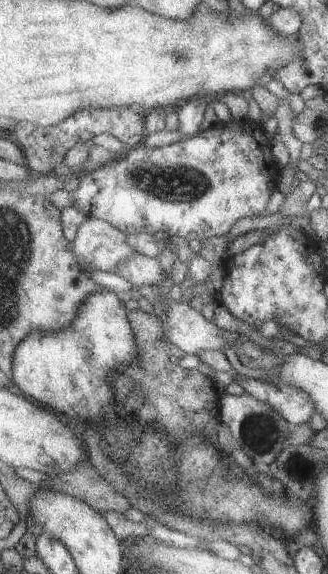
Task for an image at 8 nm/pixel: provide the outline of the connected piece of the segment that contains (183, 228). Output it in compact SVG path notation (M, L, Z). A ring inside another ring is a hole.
M231 118L227 123L220 123L219 126L203 129L198 136L192 136L186 140L174 142L169 146L162 148L148 148L148 146L140 146L136 150L129 150L129 154L123 153L119 158L97 167L91 173L86 174L80 182L80 188L73 192L72 205L84 212L88 219L98 218L99 220L110 222L122 232L127 233L146 233L156 234L156 232L166 232L168 235L183 237L187 241L191 240L208 240L214 236L226 236L234 224L240 218L254 218L260 216L264 211L268 210L268 204L272 200L272 196L276 194L276 182L278 182L278 170L276 170L276 158L274 157L273 140L264 134L262 126L252 126L252 122L244 122L244 120L235 120Z

